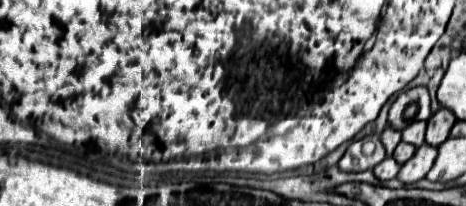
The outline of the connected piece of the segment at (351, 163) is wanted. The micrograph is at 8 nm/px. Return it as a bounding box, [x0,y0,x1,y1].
[339,134,385,172]

